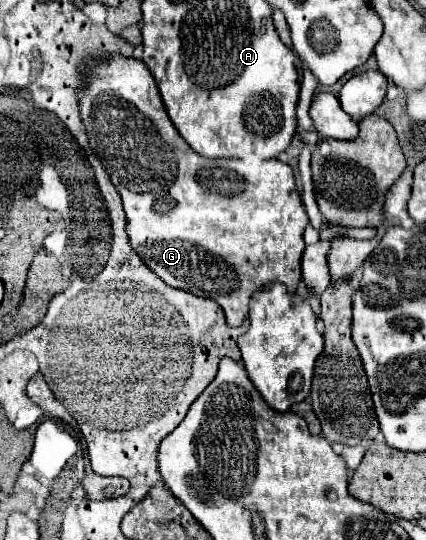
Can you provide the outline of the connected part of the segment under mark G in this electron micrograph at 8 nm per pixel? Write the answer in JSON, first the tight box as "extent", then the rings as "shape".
{"extent":[79,55,307,327],"shape":[[[111,55],[107,63],[79,63],[79,71],[81,75],[91,73],[87,89],[79,91],[81,119],[87,127],[91,147],[97,151],[113,185],[121,193],[131,247],[149,269],[171,287],[219,303],[231,327],[243,325],[249,313],[247,301],[263,285],[283,283],[289,293],[295,293],[301,281],[307,213],[291,167],[281,163],[278,157],[261,159],[253,151],[241,159],[207,159],[209,157],[197,155],[177,133],[149,69],[137,59]]]}

